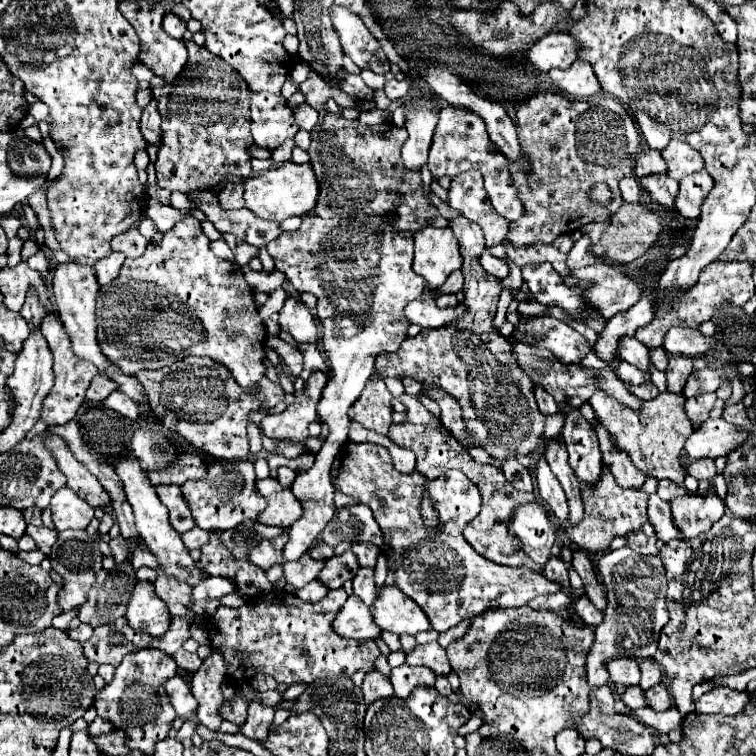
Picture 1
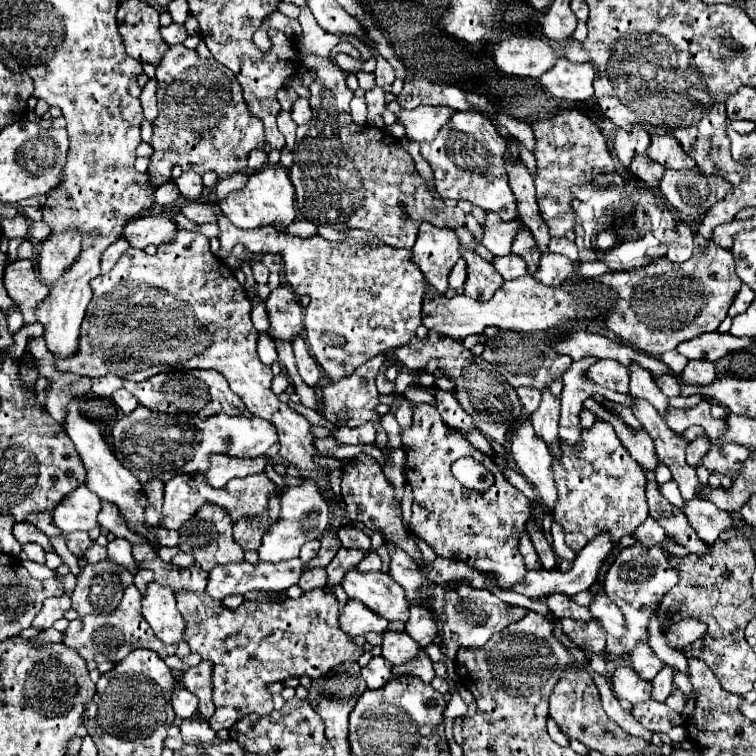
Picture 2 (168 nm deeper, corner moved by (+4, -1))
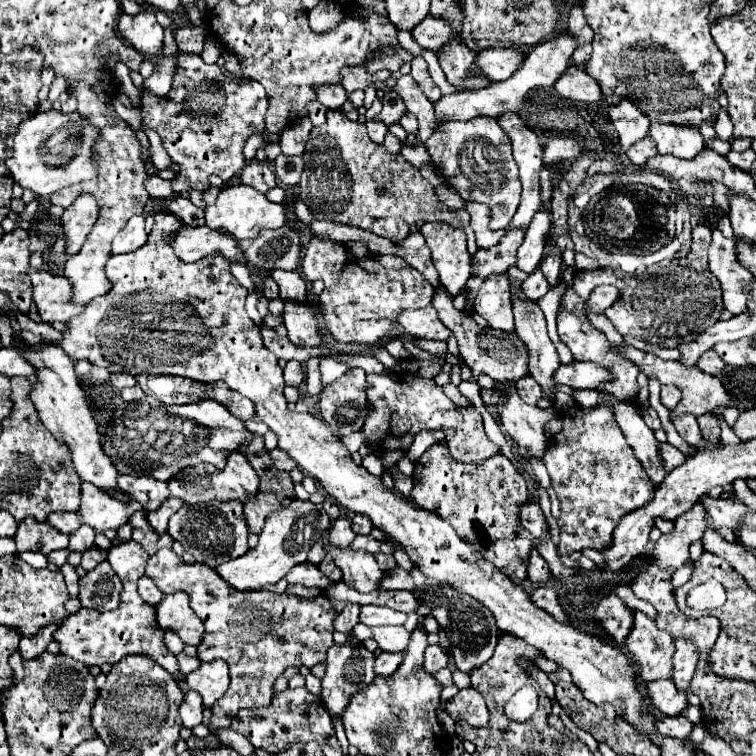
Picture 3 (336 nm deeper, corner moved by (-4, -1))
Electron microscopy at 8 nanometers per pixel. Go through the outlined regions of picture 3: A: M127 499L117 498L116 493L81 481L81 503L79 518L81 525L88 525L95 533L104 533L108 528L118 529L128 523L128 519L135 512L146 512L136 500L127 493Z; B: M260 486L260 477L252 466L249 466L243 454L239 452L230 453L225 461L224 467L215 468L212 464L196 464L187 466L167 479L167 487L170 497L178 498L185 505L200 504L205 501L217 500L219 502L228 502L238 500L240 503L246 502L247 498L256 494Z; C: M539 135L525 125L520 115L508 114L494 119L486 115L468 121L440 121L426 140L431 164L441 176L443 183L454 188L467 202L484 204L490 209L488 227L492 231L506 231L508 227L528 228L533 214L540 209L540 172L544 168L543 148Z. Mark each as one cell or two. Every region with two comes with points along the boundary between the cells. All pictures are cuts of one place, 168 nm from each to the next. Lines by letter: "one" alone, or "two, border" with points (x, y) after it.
A: one
B: one
C: two, border (497, 119), (510, 139), (512, 157), (521, 185), (520, 201), (509, 226)

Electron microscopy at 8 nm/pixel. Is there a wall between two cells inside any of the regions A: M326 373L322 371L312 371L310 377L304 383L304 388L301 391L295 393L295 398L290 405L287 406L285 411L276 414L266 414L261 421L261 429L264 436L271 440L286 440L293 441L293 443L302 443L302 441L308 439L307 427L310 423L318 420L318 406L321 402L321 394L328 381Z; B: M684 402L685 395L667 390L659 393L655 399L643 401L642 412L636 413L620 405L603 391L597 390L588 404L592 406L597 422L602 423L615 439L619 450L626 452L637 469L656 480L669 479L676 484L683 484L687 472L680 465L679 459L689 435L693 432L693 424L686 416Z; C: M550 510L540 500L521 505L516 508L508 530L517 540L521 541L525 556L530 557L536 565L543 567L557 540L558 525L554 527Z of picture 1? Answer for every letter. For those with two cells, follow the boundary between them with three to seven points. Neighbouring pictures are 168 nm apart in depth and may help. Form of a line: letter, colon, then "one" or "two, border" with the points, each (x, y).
A: one
B: one
C: one

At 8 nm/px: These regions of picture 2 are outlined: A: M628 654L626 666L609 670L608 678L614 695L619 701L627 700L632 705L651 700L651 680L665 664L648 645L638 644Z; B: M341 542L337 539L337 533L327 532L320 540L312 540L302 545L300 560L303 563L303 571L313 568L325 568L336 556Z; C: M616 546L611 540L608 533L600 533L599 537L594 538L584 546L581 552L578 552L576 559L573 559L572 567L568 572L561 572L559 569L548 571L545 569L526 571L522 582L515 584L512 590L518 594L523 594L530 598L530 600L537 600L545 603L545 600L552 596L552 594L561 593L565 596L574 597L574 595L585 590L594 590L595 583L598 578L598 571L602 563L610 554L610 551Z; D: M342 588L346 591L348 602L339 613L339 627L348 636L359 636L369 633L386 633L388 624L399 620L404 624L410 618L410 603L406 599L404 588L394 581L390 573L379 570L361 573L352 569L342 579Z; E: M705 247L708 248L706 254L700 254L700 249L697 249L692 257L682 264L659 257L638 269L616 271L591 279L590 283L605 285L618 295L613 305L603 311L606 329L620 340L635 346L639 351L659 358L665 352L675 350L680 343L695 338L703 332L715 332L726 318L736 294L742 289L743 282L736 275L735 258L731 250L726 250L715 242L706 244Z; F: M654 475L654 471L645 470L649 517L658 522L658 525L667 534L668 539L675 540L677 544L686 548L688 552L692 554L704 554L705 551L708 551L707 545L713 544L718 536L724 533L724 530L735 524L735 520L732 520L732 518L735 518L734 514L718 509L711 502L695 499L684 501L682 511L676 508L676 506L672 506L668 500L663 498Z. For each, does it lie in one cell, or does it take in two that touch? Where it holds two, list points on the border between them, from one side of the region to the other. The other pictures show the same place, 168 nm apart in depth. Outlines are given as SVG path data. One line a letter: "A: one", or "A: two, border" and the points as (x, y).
A: two, border (627, 663), (643, 679), (650, 682)
B: two, border (320, 540), (318, 551), (313, 557), (303, 563)
C: one
D: two, border (349, 599), (354, 598), (361, 601), (374, 613), (389, 622)
E: one
F: two, border (680, 512), (687, 519), (687, 524), (696, 535), (707, 544)

